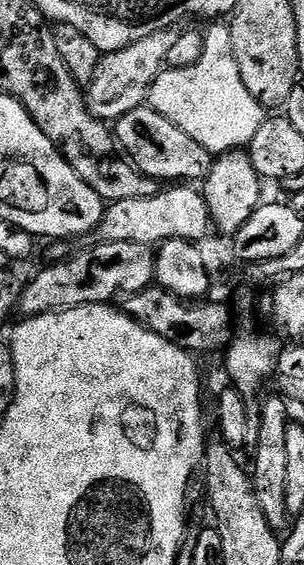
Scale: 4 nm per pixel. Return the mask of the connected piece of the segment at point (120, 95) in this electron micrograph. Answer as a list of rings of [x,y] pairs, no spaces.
[[[174,29],[153,32],[153,36],[145,36],[117,52],[103,54],[97,72],[93,72],[93,80],[85,86],[87,111],[99,121],[111,124],[125,116],[125,112],[133,112],[133,108],[144,105],[151,93],[151,85],[168,65],[167,57],[179,42],[175,33]]]

